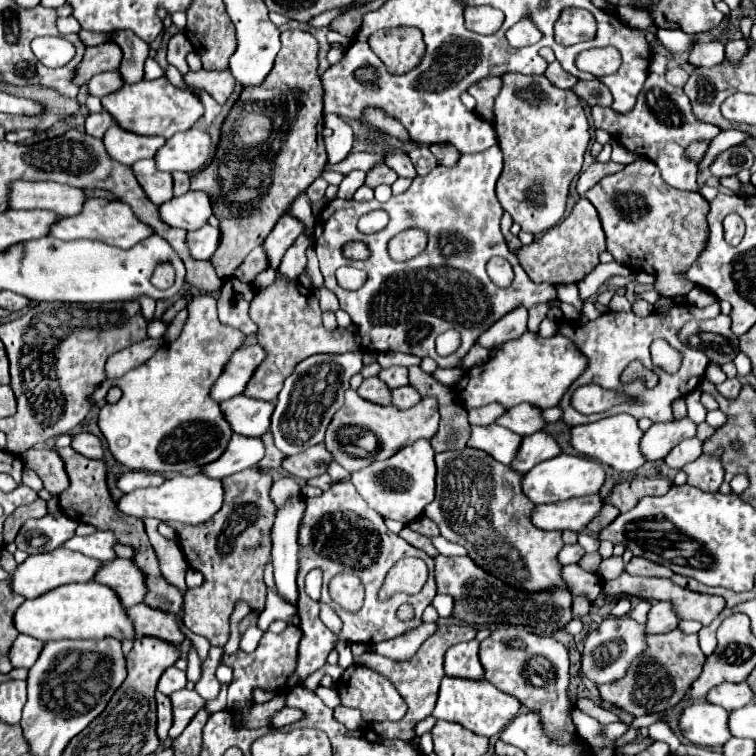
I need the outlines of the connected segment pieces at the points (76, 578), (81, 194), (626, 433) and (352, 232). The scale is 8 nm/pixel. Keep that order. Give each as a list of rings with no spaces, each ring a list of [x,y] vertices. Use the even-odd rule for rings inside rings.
[[[58,548],[54,552],[48,554],[36,554],[36,556],[28,556],[24,564],[20,564],[14,572],[14,582],[12,582],[12,590],[16,594],[22,594],[24,598],[38,598],[44,592],[70,584],[70,582],[90,582],[94,578],[94,574],[98,572],[98,568],[102,566],[102,562],[88,558],[80,552],[72,552],[66,548]]]
[[[18,180],[12,184],[10,190],[10,208],[22,208],[22,210],[36,210],[32,206],[40,206],[44,210],[52,210],[60,216],[76,216],[80,214],[80,208],[86,202],[86,192],[80,188],[72,188],[72,186],[64,186],[58,182],[26,182],[26,180]]]
[[[618,414],[618,416],[608,416],[592,424],[582,424],[572,428],[572,446],[578,454],[594,458],[602,464],[608,464],[620,472],[634,472],[638,470],[646,458],[640,452],[640,440],[644,432],[638,428],[638,420],[628,416],[628,414]]]
[[[490,146],[476,154],[462,154],[450,168],[436,166],[430,174],[416,176],[406,194],[392,196],[384,204],[378,200],[356,202],[334,198],[322,208],[314,228],[314,248],[320,260],[320,272],[326,288],[338,296],[340,308],[348,312],[352,322],[358,326],[362,346],[366,350],[430,356],[438,362],[438,368],[456,368],[462,366],[462,360],[476,344],[476,338],[504,314],[518,306],[532,308],[556,298],[556,286],[534,284],[522,270],[518,258],[508,252],[500,232],[504,208],[494,192],[502,166],[502,150],[498,146]],[[376,208],[390,214],[388,226],[370,236],[358,232],[358,218]],[[406,228],[426,230],[428,248],[408,262],[394,262],[386,250],[388,240]],[[350,240],[366,242],[372,256],[364,262],[346,260],[342,256],[342,244]],[[492,256],[502,256],[514,266],[516,276],[508,288],[498,288],[488,278],[484,266]],[[340,266],[358,266],[366,270],[368,278],[364,286],[354,292],[340,288],[334,278],[334,272]],[[450,328],[462,334],[462,346],[456,354],[442,358],[434,350],[434,340]]]

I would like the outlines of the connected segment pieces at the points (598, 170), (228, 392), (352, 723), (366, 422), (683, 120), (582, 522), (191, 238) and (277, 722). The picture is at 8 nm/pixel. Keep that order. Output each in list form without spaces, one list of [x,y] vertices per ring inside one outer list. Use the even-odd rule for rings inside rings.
[[[594,162],[582,176],[580,176],[580,180],[578,180],[578,194],[580,196],[584,196],[584,192],[586,190],[590,190],[594,184],[598,184],[604,176],[608,176],[608,174],[616,174],[616,172],[620,172],[622,170],[622,164],[616,164],[616,162],[606,162],[606,164],[600,164],[600,162]]]
[[[260,344],[254,346],[242,346],[234,352],[228,366],[224,368],[224,374],[218,378],[218,382],[212,388],[212,398],[222,402],[232,396],[238,396],[244,392],[248,380],[260,366],[260,362],[266,358],[266,350]]]
[[[338,706],[334,708],[334,718],[344,724],[348,730],[358,730],[364,726],[364,720],[360,716],[360,710],[354,708],[346,708],[346,706]]]
[[[348,390],[344,406],[336,412],[336,416],[332,418],[332,424],[326,430],[324,444],[340,466],[344,466],[348,472],[356,472],[356,470],[362,470],[364,466],[370,466],[372,462],[390,458],[392,454],[396,454],[396,450],[420,438],[430,440],[438,432],[438,420],[440,420],[440,414],[438,414],[436,398],[422,398],[418,406],[410,410],[398,410],[396,406],[378,406],[378,404],[366,402],[364,398],[358,396],[356,390]],[[368,432],[374,432],[378,438],[378,446],[372,452],[366,452],[356,444]]]
[[[650,74],[646,78],[636,106],[628,114],[616,114],[606,106],[594,106],[592,118],[594,126],[606,130],[616,142],[624,144],[628,150],[638,152],[644,158],[650,158],[660,168],[664,182],[680,190],[698,190],[698,168],[684,158],[684,150],[688,148],[688,144],[702,138],[712,140],[720,132],[716,126],[696,120],[684,90],[670,86],[660,74]]]
[[[600,494],[570,498],[554,504],[540,504],[532,512],[534,526],[542,530],[574,530],[582,532],[586,524],[600,512],[604,500]]]
[[[204,226],[200,230],[188,232],[188,246],[196,260],[212,258],[218,244],[220,244],[220,228]]]
[[[282,708],[280,712],[276,712],[276,714],[272,716],[272,726],[274,726],[274,728],[284,728],[284,726],[294,724],[294,722],[298,722],[298,720],[302,720],[302,712],[300,712],[300,710]]]

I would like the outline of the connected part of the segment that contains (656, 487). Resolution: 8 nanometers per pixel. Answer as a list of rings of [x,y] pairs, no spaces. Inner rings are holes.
[[[664,477],[634,478],[618,484],[612,490],[612,496],[606,498],[608,504],[616,506],[620,512],[628,512],[636,506],[636,500],[644,496],[662,496],[672,486],[672,482]]]

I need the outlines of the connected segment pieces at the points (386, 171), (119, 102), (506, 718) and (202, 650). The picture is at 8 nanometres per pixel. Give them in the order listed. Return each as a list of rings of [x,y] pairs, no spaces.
[[[379,163],[366,173],[365,185],[375,189],[381,184],[392,186],[396,182],[398,174],[390,170],[385,163]]]
[[[166,76],[158,80],[142,80],[138,84],[124,84],[118,92],[104,96],[102,106],[114,116],[114,120],[124,130],[144,136],[164,136],[164,138],[172,138],[176,132],[192,128],[194,122],[204,114],[200,98],[188,90],[172,86],[166,80]]]
[[[445,675],[441,680],[438,702],[432,716],[438,720],[442,718],[448,722],[458,722],[464,728],[472,730],[474,734],[490,738],[502,732],[512,722],[512,718],[516,718],[518,710],[520,710],[518,698],[496,690],[488,680],[468,680]]]
[[[181,609],[178,612],[178,625],[180,626],[180,629],[184,632],[185,636],[190,640],[192,640],[192,643],[195,644],[201,663],[203,663],[208,655],[211,645],[208,642],[208,640],[206,640],[206,638],[198,636],[196,634],[192,634],[192,632],[190,632],[190,630],[188,630],[186,626],[184,626],[183,616],[184,616],[184,610]]]

